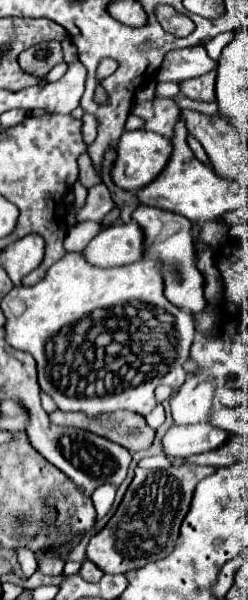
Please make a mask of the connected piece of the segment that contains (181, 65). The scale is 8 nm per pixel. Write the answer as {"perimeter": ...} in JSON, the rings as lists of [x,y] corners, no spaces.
{"perimeter":[[[185,47],[185,49],[175,49],[165,55],[165,63],[159,67],[155,79],[157,81],[183,81],[191,77],[205,75],[207,71],[217,69],[217,61],[213,61],[205,47]]]}

